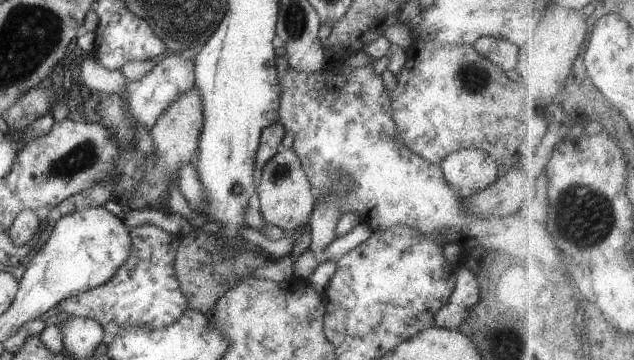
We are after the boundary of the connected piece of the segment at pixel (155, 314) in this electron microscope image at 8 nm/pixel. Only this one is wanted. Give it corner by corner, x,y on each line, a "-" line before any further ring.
151,224
139,225
129,230
132,250
129,259
117,273
102,286
59,302
55,311
92,319
101,325
106,335
114,337
122,330
131,328
148,327
160,330
173,325
189,309
189,300
181,289
174,268
176,251
182,236
164,232

